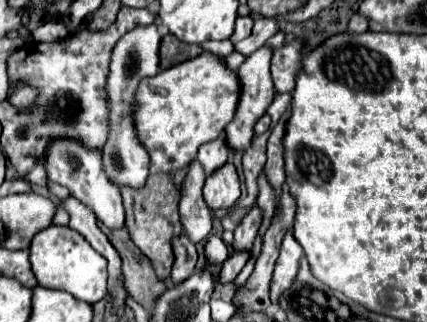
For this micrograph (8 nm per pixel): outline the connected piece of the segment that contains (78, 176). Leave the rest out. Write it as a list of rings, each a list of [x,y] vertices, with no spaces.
[[[72,140],[52,142],[52,150],[48,150],[48,162],[44,162],[44,166],[48,170],[48,178],[60,186],[66,186],[70,190],[70,196],[90,208],[104,226],[116,230],[126,226],[120,190],[116,190],[116,186],[104,178],[104,170],[100,166],[100,150],[84,150],[84,146]]]

